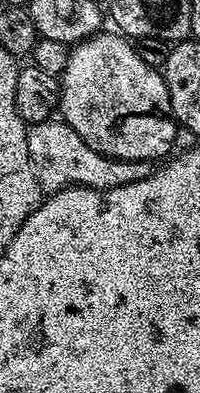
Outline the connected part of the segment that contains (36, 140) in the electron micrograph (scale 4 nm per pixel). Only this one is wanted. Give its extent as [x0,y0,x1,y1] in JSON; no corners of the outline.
[30,118,153,192]

